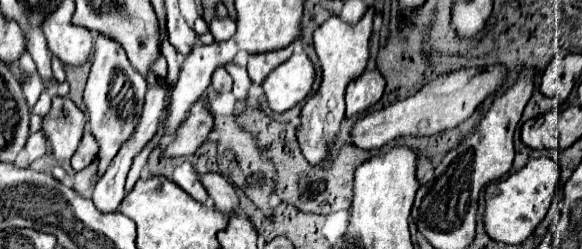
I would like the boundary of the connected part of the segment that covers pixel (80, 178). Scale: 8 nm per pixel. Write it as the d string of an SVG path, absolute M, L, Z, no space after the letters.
M94 160L83 170L76 173L73 183L73 188L76 192L83 193L90 188L94 188L95 183L91 183L91 181L93 181L97 173L97 165L98 161Z

